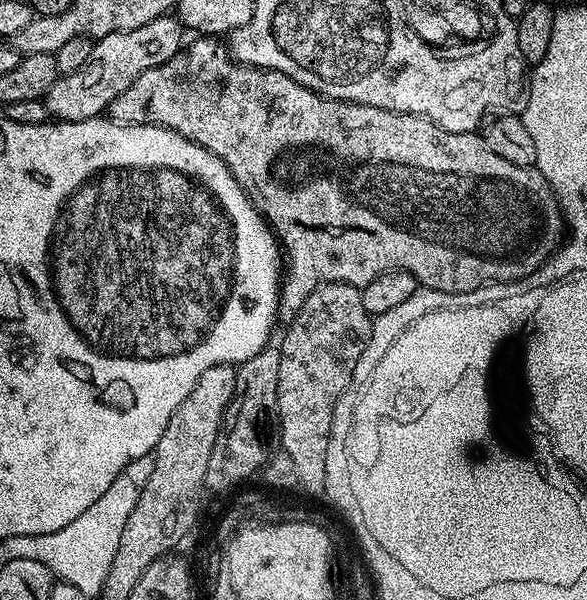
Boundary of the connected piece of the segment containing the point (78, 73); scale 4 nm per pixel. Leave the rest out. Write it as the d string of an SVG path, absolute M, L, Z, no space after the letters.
M166 16L159 20L151 20L151 24L143 24L143 28L135 28L131 32L115 32L105 38L100 39L94 45L93 54L87 60L83 69L76 70L70 74L61 74L56 84L46 92L43 99L45 107L48 108L50 115L54 119L62 122L78 122L88 118L100 118L108 111L109 105L119 96L119 92L127 92L147 68L155 68L159 64L167 64L176 54L180 54L183 49L183 43L186 41L187 34L180 21L176 17Z

